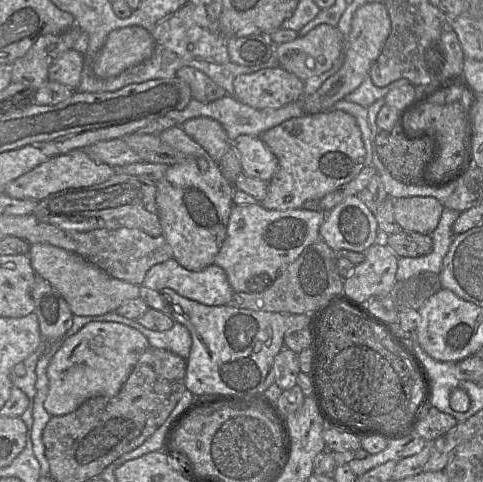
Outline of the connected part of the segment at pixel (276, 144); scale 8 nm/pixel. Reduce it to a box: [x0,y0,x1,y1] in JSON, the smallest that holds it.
[260,109,367,210]

